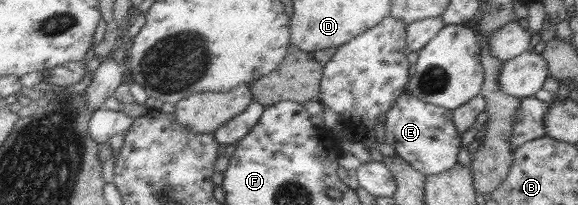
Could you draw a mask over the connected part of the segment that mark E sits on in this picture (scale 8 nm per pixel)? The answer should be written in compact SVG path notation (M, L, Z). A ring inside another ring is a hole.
M406 91L396 98L385 122L384 143L392 146L396 155L406 159L426 175L441 174L458 164L462 137L456 128L454 110L428 103Z

